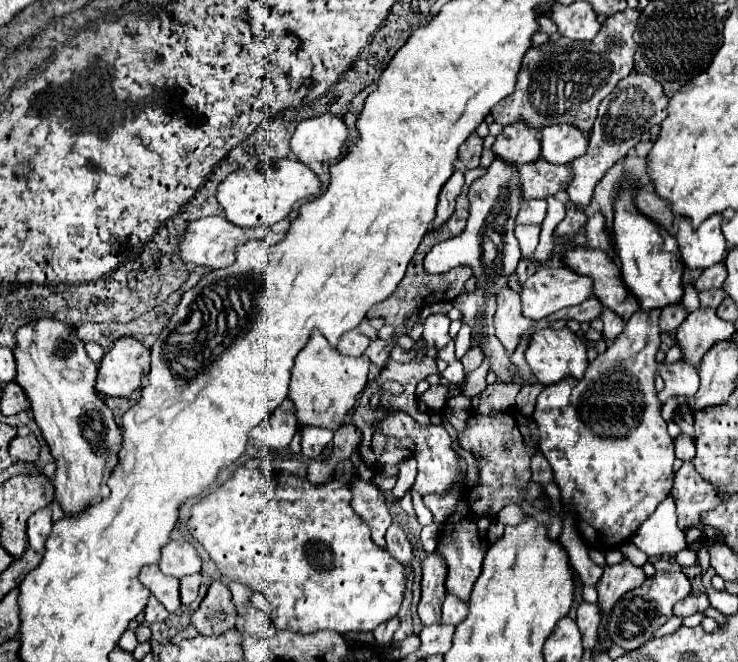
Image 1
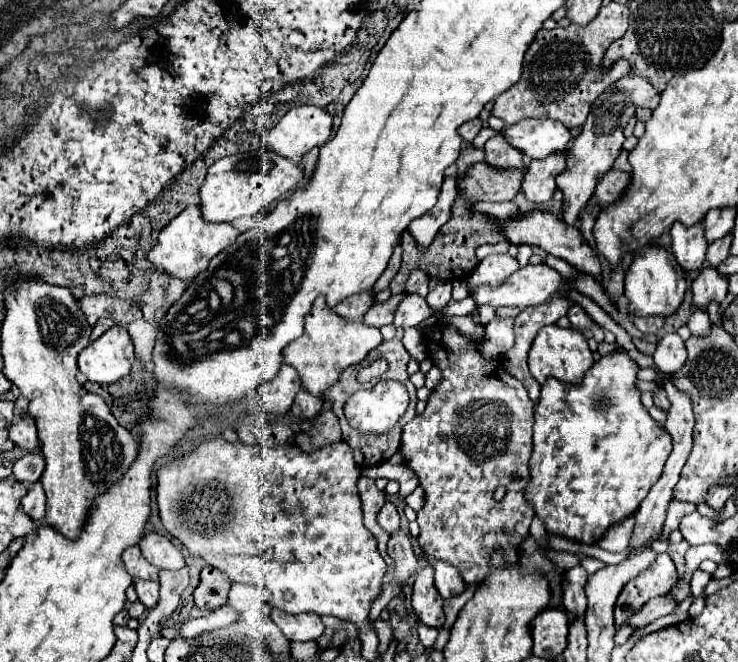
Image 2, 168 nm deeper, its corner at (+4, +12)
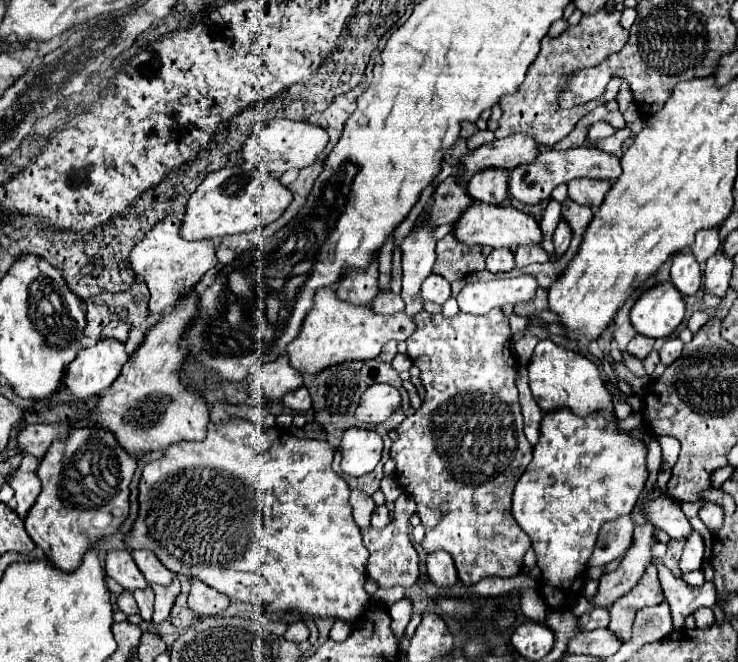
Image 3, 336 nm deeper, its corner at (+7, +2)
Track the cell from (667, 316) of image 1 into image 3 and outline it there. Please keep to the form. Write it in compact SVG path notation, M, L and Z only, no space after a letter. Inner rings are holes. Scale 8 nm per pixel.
M637 334L631 342L629 342L629 346L627 346L627 352L631 352L631 354L635 354L637 358L645 358L651 350L653 350L653 338L647 338L647 336L641 336L641 334Z

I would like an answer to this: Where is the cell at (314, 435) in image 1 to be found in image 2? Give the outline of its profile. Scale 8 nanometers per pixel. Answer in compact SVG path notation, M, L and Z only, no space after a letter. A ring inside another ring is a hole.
M300 390L298 396L294 398L292 404L292 414L294 416L302 416L302 418L316 418L316 414L322 408L322 398L320 396L310 396L310 392Z

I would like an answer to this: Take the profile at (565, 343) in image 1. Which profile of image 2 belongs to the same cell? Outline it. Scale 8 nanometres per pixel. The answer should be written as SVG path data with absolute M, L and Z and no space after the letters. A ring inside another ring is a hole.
M556 324L546 326L538 332L538 336L532 342L530 348L530 356L528 356L528 366L530 366L530 374L544 384L548 376L558 378L562 382L568 384L580 384L582 376L586 374L586 370L590 370L594 364L594 356L588 348L588 342L584 340L584 336L580 332L568 330L568 328L560 328Z

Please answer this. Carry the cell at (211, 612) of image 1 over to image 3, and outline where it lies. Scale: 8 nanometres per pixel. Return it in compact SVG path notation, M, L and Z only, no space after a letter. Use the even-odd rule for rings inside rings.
M197 578L191 580L191 592L189 592L189 608L197 616L217 616L229 606L229 598L205 582L199 582Z

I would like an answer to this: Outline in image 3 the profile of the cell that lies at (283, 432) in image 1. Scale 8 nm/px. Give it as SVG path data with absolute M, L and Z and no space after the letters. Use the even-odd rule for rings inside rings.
M281 354L275 362L255 366L251 374L251 392L255 398L263 396L267 400L279 402L285 394L295 392L303 386L303 378L287 362L287 356Z

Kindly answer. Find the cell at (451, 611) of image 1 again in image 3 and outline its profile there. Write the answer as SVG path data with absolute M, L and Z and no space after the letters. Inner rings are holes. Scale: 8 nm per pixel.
M443 550L427 556L427 574L431 578L431 582L439 588L449 588L457 584L457 568L451 560L451 556Z

